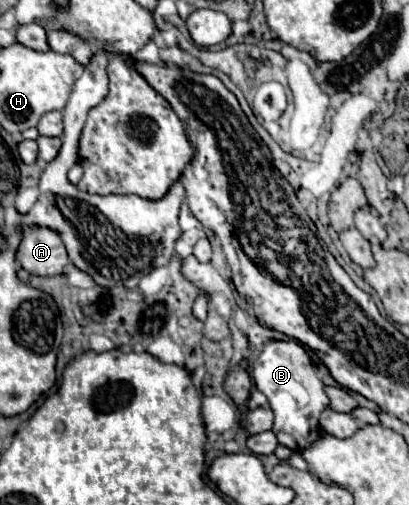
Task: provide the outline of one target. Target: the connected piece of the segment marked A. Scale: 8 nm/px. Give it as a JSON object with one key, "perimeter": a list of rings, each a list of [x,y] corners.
{"perimeter":[[[23,227],[23,241],[17,249],[17,261],[35,275],[59,275],[69,263],[61,237],[51,229]]]}

